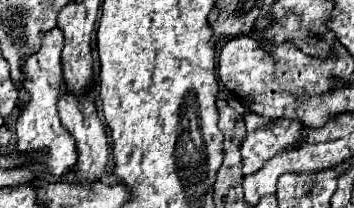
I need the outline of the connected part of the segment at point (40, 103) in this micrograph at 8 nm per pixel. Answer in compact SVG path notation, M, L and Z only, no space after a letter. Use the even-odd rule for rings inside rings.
M56 26L42 36L38 54L34 52L34 54L22 58L20 70L22 70L24 78L22 78L20 86L22 86L22 90L26 90L28 102L24 102L20 106L20 114L16 120L18 150L20 152L46 150L48 152L48 168L56 176L70 172L70 168L76 164L76 158L78 158L76 142L74 142L72 134L66 128L62 128L60 118L58 118L58 108L56 108L56 100L58 100L60 84L62 84L62 66L60 66L62 46L64 46L64 36L62 36L62 30Z

